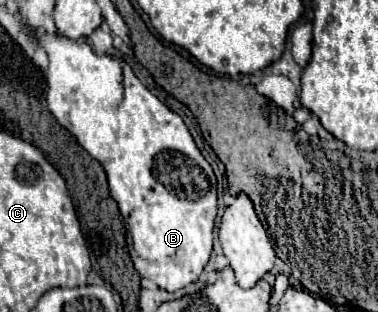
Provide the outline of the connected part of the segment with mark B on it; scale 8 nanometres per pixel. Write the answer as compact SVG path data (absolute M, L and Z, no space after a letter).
M43 35L39 41L49 55L49 67L45 71L49 111L59 125L63 125L79 145L103 165L111 197L125 217L129 255L137 273L155 281L169 293L197 281L213 251L217 179L211 165L197 149L187 125L135 77L125 61L111 55L97 55L87 43L77 43L67 37Z

